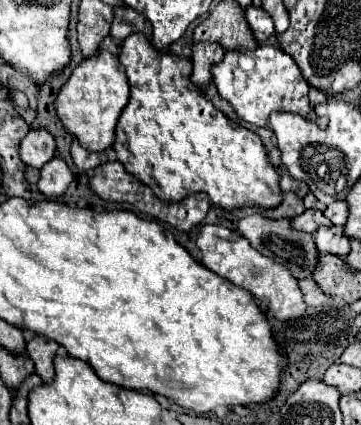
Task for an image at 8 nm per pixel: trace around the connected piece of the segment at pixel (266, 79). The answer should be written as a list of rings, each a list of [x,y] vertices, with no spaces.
[[[261,45],[255,51],[225,51],[223,61],[213,65],[211,73],[219,95],[227,99],[237,115],[247,123],[265,127],[273,111],[289,111],[307,119],[315,119],[307,99],[307,81],[303,79],[297,63],[277,47]]]

